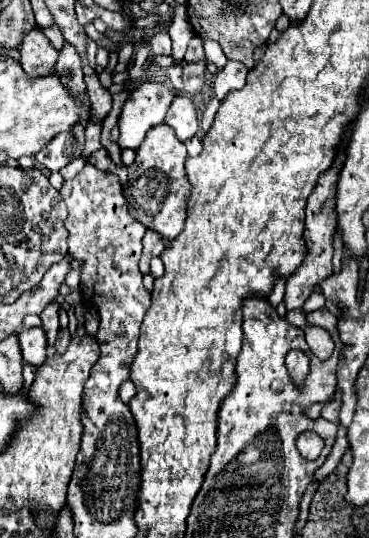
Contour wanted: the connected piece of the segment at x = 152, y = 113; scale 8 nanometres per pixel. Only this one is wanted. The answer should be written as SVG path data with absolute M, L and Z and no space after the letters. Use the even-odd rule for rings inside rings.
M153 80L139 84L131 92L119 116L119 150L139 148L145 140L145 134L153 126L163 124L171 100L173 94L165 84Z

